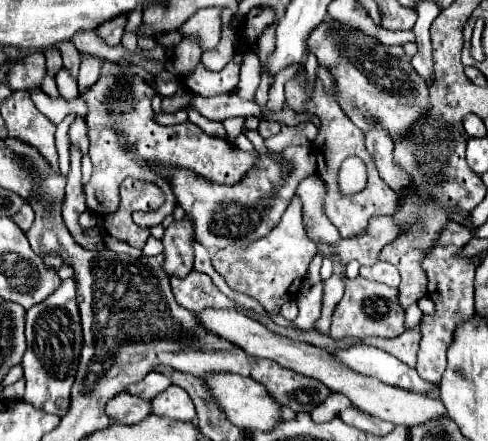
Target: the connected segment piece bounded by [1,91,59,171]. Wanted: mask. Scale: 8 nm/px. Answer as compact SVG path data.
M13 91L13 95L1 105L1 115L7 123L9 135L37 147L49 161L53 171L59 171L55 149L55 125L37 109L33 109L31 95L27 91Z

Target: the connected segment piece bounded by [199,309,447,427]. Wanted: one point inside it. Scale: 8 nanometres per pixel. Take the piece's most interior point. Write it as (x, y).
(392, 404)

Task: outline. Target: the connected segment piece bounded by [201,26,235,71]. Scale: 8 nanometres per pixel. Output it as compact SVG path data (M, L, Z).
M223 26L221 30L221 41L211 51L204 52L201 62L211 71L222 70L234 56L233 41L235 31L232 27Z

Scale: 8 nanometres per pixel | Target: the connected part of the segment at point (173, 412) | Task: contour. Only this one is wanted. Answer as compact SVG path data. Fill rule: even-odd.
M171 385L167 391L163 391L163 395L157 395L151 405L153 415L163 415L179 421L193 421L197 417L191 397L177 385Z

